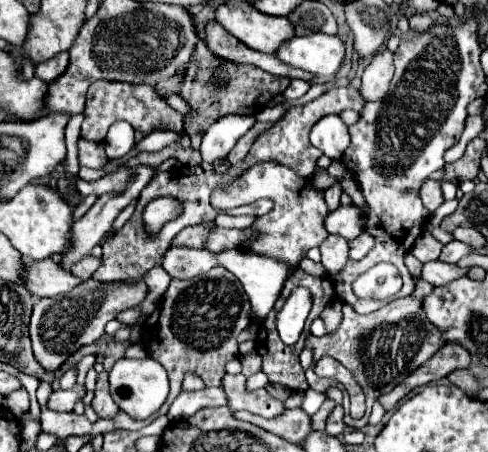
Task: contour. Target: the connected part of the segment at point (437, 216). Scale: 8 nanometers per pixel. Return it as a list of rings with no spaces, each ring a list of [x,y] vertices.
[[[452,199],[452,201],[444,201],[432,215],[430,215],[430,221],[436,225],[436,223],[440,223],[446,215],[450,215],[454,209],[458,207],[458,199]]]

